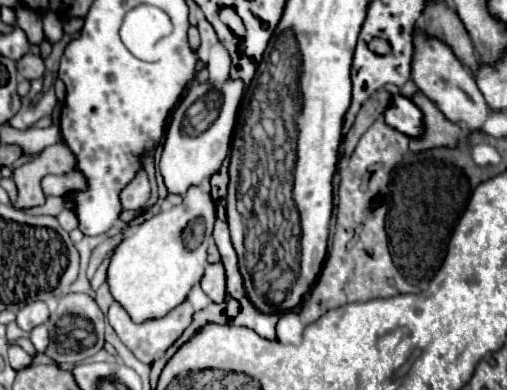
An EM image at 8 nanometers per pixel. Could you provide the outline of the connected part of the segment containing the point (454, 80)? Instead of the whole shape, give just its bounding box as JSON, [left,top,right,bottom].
[411,33,489,131]

